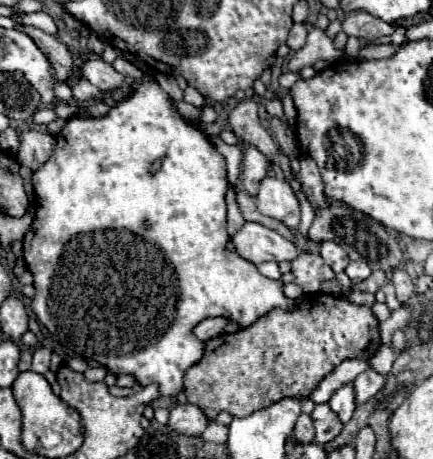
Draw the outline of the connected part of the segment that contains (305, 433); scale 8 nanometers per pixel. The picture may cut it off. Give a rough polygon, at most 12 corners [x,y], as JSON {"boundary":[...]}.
{"boundary":[[301,414],[295,424],[295,440],[311,442],[315,438],[309,414]]}

